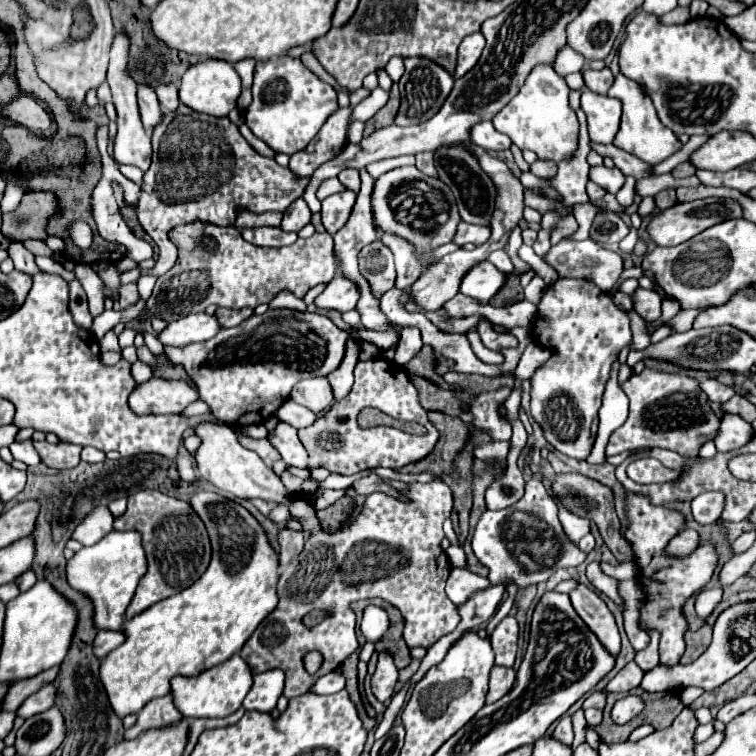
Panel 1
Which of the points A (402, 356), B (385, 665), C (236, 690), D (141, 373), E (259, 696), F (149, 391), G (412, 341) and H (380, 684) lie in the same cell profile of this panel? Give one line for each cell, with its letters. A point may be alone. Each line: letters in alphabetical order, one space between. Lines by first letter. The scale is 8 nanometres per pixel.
A G
B H
C
D
E
F

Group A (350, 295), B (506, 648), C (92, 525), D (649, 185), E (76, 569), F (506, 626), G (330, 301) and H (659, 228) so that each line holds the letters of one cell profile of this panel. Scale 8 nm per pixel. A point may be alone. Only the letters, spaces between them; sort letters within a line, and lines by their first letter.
A G
B F
C
D
E
H

